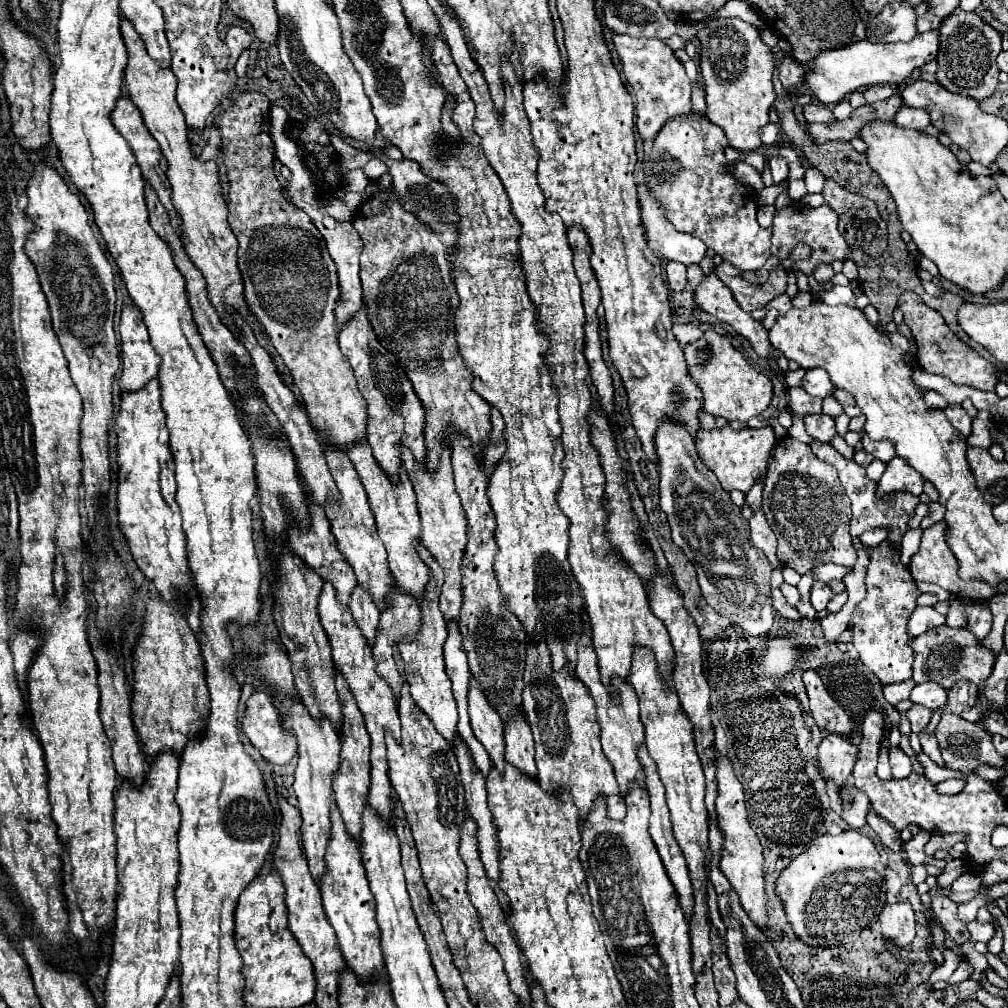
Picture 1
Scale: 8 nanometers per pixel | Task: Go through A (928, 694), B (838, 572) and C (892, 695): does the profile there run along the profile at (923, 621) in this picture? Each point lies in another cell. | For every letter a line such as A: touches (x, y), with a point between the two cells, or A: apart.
A: apart
B: apart
C: apart

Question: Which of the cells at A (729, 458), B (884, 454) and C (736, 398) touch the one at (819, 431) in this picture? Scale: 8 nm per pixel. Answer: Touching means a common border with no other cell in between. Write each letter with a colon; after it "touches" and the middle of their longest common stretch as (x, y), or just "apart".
A: apart
B: apart
C: apart

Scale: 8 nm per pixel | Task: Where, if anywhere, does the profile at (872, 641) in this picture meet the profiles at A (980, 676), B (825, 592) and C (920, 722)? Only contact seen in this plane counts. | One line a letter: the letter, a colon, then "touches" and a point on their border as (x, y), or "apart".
A: touches (914, 657)
B: apart
C: apart

